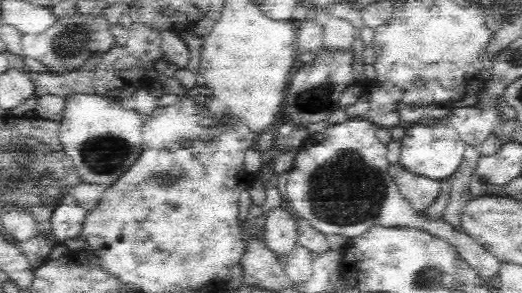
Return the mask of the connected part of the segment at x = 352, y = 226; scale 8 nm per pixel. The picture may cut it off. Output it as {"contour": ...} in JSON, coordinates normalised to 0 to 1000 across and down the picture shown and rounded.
{"contour":[[[669,403],[651,423],[630,427],[617,447],[592,457],[575,505],[569,509],[565,549],[548,631],[546,689],[567,744],[588,751],[603,788],[623,802],[644,799],[667,816],[680,816],[718,771],[747,778],[787,778],[826,799],[864,829],[895,901],[908,908],[923,942],[952,945],[956,922],[954,881],[933,853],[920,826],[872,775],[849,741],[826,744],[816,717],[799,717],[784,683],[772,672],[757,614],[743,594],[745,560],[739,546],[741,495],[722,468],[724,430],[707,403]]]}

